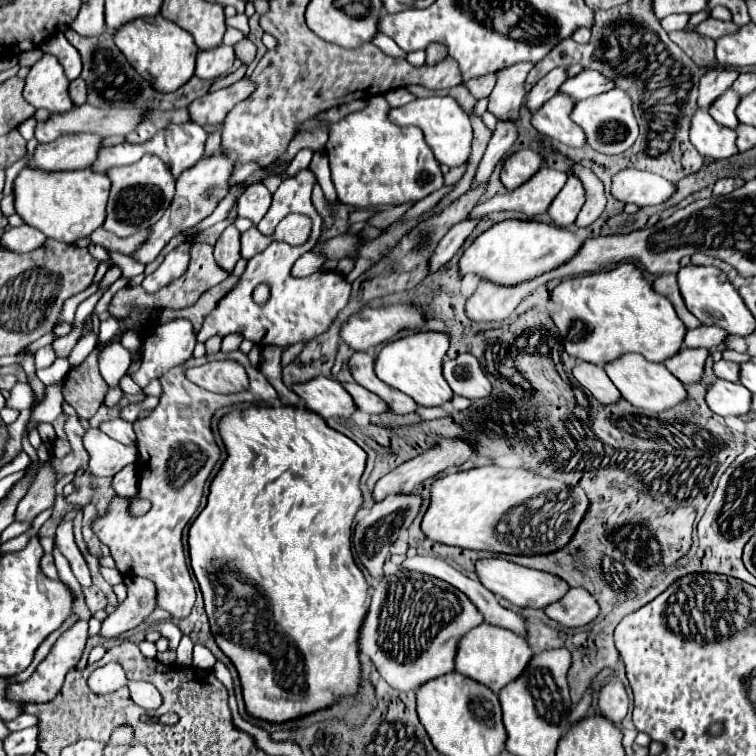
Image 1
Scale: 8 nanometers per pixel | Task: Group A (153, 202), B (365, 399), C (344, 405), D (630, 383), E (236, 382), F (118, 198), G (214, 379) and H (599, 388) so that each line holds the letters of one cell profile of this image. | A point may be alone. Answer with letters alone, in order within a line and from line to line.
A F
B
C
D
E G
H

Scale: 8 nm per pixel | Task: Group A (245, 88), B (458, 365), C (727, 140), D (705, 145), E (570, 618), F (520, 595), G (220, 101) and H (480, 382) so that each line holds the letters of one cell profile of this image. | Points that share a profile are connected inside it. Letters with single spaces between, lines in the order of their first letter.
A G
B H
C D
E
F

